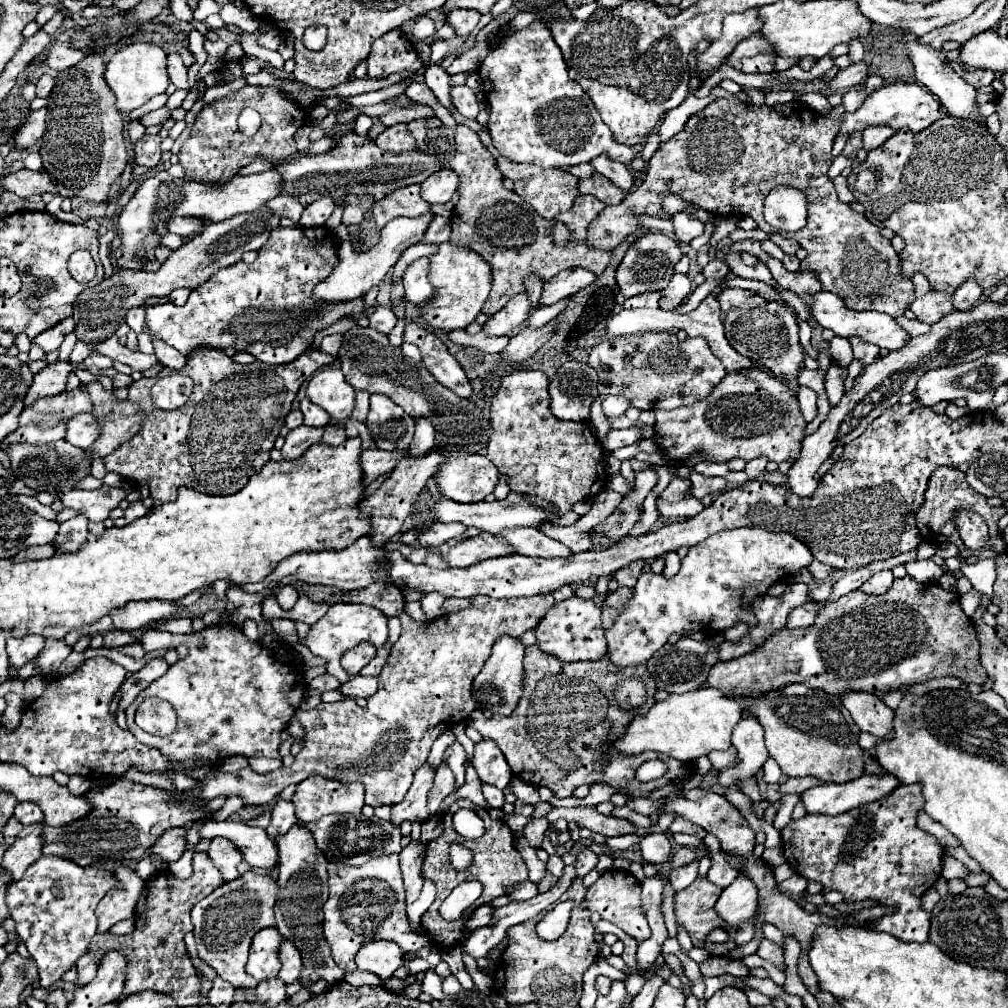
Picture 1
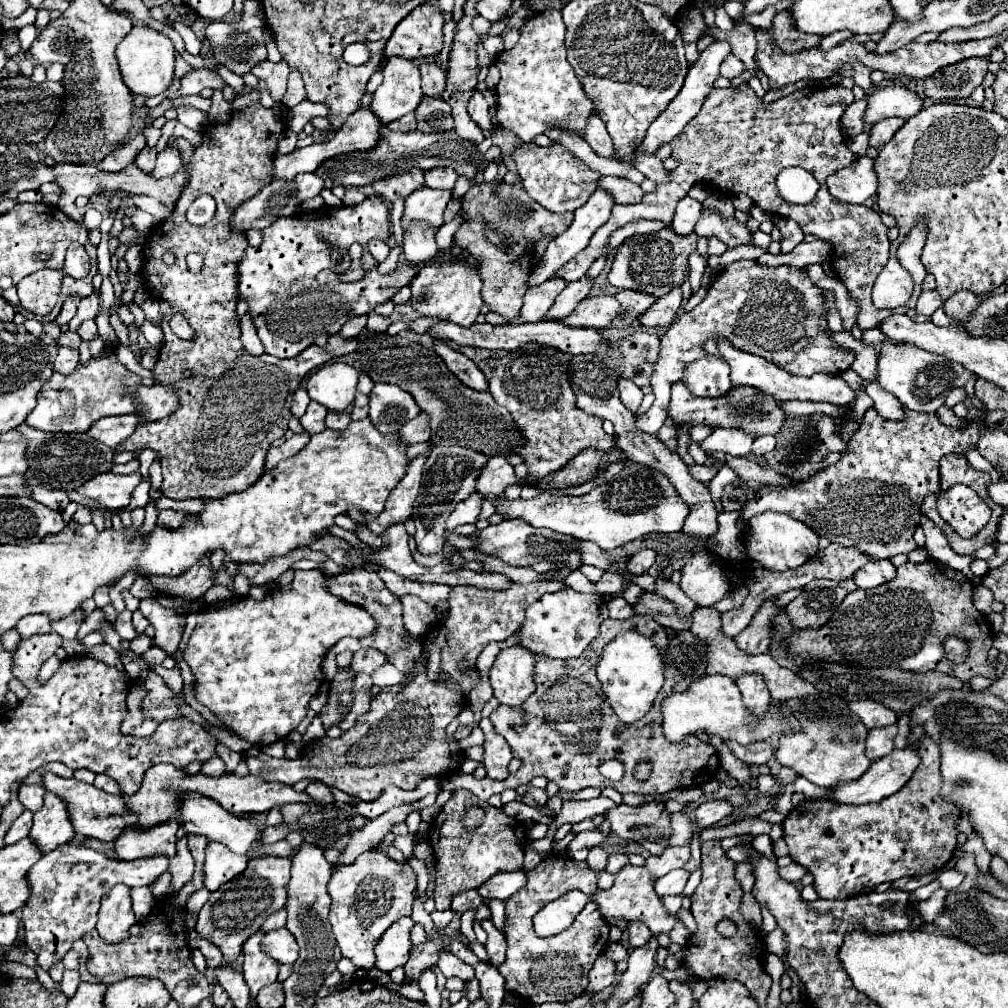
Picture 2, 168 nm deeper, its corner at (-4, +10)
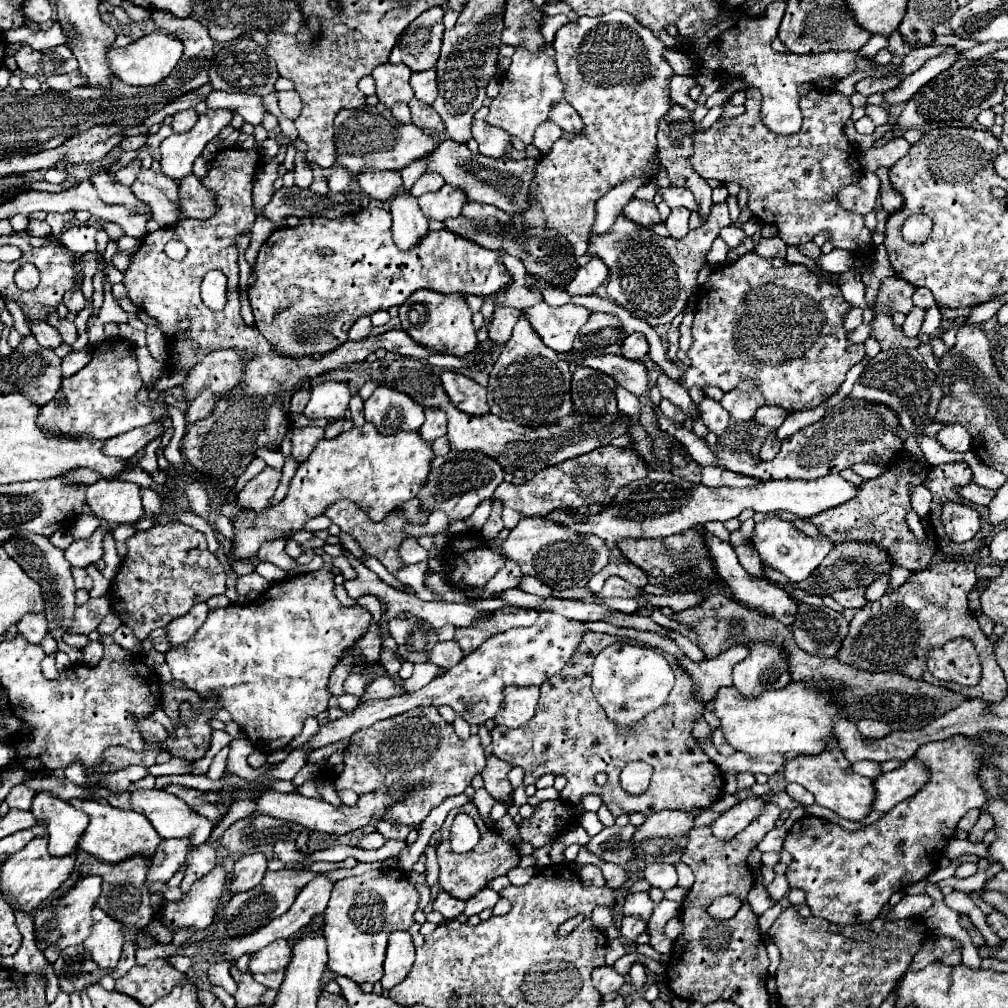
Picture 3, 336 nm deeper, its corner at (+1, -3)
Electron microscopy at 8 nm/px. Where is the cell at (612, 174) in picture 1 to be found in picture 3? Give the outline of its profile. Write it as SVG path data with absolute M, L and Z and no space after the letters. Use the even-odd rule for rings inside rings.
M560 100L560 102L552 104L550 120L556 122L566 132L580 132L580 128L584 128L578 112L566 100Z

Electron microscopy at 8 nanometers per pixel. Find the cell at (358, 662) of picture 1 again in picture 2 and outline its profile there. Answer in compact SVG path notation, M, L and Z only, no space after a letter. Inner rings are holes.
M373 647L359 649L351 661L351 669L355 673L373 673L379 665L385 663L385 655Z

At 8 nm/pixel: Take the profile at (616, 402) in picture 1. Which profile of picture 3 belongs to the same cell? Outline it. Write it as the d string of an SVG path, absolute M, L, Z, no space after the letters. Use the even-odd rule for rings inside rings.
M618 386L616 388L616 400L618 400L618 410L624 412L626 416L638 416L640 414L640 400L626 388Z

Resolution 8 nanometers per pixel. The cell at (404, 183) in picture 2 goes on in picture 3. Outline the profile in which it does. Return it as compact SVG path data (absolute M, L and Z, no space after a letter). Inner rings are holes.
M364 168L358 174L358 184L370 198L380 202L390 202L392 196L396 196L396 192L400 190L402 178L398 172L392 172L392 170Z

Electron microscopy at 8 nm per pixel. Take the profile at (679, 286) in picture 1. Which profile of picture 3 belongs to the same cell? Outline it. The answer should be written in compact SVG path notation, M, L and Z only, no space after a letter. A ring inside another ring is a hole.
M640 332L630 334L630 336L624 340L624 344L622 344L622 348L620 348L620 354L622 354L624 358L628 358L628 360L642 360L642 358L648 354L648 342L646 342L644 334L640 334Z

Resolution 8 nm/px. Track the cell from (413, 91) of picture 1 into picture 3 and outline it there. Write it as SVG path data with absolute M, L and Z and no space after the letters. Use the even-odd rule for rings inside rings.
M426 70L426 72L414 72L410 78L410 86L414 90L414 96L422 100L424 104L432 104L438 96L438 86L436 86L436 72Z

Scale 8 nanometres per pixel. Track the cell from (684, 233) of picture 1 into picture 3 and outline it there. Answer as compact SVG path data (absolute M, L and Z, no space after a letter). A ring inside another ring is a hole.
M672 208L668 220L666 220L666 226L670 230L670 236L672 238L684 238L688 234L688 218L690 218L690 210L686 208Z

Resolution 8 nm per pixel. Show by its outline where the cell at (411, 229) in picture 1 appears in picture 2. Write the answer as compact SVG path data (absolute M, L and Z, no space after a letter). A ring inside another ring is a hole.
M421 187L421 191L415 191L415 195L409 195L409 199L405 199L405 211L401 217L403 231L407 231L409 225L417 221L431 227L443 225L443 211L449 199L449 191L433 191L429 187Z

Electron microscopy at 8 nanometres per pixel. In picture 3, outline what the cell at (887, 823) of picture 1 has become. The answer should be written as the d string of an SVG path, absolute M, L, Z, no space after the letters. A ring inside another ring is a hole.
M952 736L948 740L924 744L918 748L916 758L920 758L930 770L930 782L916 796L894 806L876 824L856 832L848 832L828 820L804 816L790 828L784 840L784 850L790 852L794 860L788 866L786 878L790 882L790 888L800 888L806 894L806 904L810 906L812 916L824 918L838 926L874 922L894 892L904 890L912 882L926 878L938 866L936 862L940 862L940 858L944 856L944 846L950 842L950 838L954 838L954 830L960 818L968 810L982 808L986 804L982 782L978 778L982 766L980 744L974 738Z

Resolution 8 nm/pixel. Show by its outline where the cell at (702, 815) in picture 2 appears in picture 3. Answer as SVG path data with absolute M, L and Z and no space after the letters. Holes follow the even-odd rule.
M762 798L742 800L712 824L712 834L722 842L732 840L738 832L742 832L754 818L758 818L764 812L764 806L766 802Z

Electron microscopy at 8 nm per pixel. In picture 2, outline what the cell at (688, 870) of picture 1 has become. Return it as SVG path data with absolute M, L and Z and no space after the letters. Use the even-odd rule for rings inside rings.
M675 869L669 871L667 875L663 875L661 879L657 879L655 883L655 893L657 895L681 895L687 879L689 879L689 871L685 869Z

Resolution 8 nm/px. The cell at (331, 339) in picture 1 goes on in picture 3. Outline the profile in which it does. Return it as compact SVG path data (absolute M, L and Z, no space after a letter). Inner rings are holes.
M362 316L362 318L350 328L348 338L350 338L350 340L362 340L362 338L368 338L368 336L370 336L370 330L372 330L370 316Z

